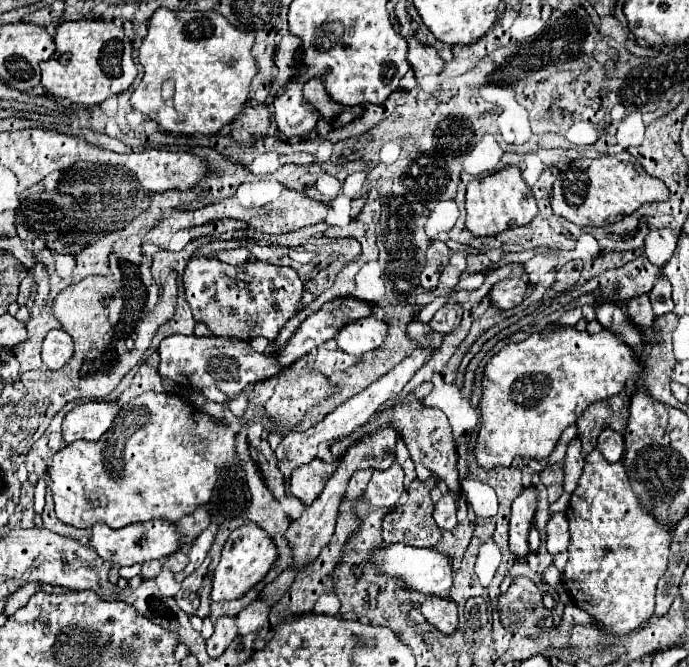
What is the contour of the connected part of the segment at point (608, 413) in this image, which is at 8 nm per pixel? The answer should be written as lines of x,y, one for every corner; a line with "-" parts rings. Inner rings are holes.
627,386
621,394
615,394
613,398
607,398
605,402
597,402
593,406
587,406
587,410
577,418
577,430
579,438
583,442
583,456
587,456
595,444
597,436
603,428
611,428
615,432
625,430
625,418
623,418
623,408
625,408
625,398
627,398

